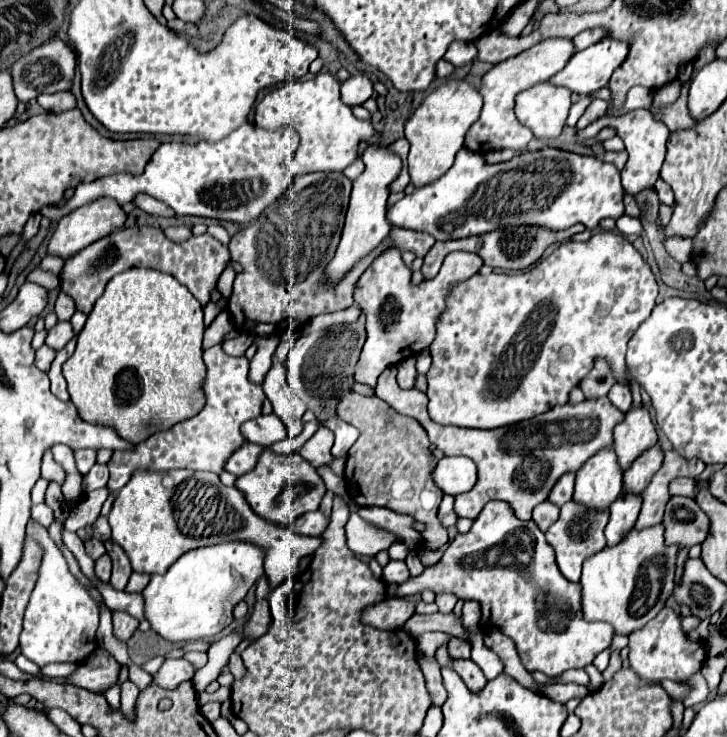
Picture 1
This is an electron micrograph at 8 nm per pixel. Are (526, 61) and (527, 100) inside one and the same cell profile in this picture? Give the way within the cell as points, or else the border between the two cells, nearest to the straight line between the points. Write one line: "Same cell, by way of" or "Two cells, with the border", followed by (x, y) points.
Two cells, with the border (534, 138), (532, 130), (522, 125), (516, 117), (516, 97), (530, 87), (548, 82)

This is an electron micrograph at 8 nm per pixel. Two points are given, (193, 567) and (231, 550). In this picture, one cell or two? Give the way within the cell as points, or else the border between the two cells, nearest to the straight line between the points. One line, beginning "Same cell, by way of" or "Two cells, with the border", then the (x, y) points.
Same cell, by way of (212, 562)

